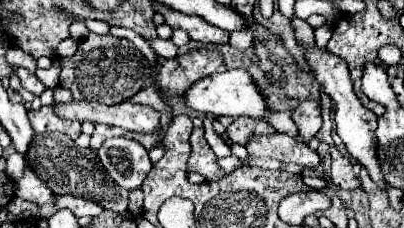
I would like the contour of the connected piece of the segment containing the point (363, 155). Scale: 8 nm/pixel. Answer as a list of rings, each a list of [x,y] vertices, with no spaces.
[[[293,19],[293,27],[295,27],[295,35],[299,39],[299,43],[307,49],[307,61],[313,69],[313,75],[315,79],[325,87],[325,91],[329,93],[329,97],[333,99],[333,119],[335,119],[335,127],[337,127],[337,135],[341,137],[341,141],[345,143],[347,147],[347,153],[357,161],[361,163],[371,181],[379,187],[379,189],[387,189],[387,181],[381,173],[381,167],[379,167],[379,161],[377,161],[377,139],[375,139],[375,127],[377,127],[377,117],[365,109],[357,95],[353,93],[353,83],[349,79],[349,69],[347,69],[347,63],[341,63],[341,59],[337,59],[335,55],[329,55],[327,49],[319,49],[315,47],[315,41],[313,41],[313,27],[303,21],[303,19]]]

